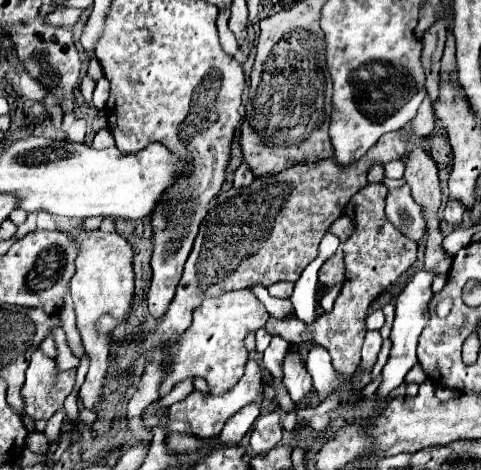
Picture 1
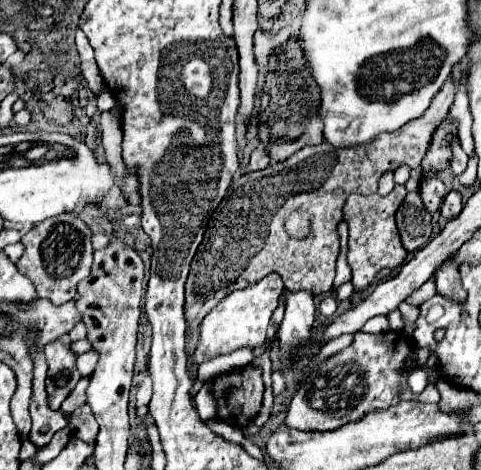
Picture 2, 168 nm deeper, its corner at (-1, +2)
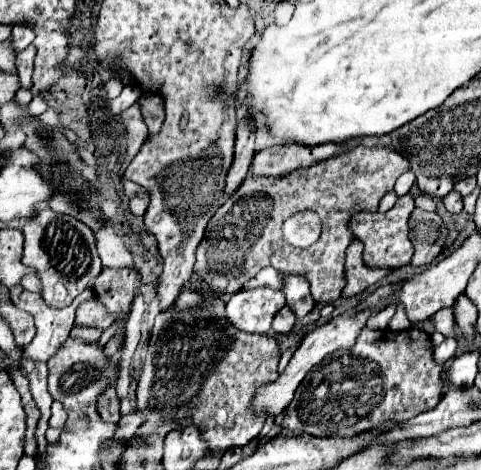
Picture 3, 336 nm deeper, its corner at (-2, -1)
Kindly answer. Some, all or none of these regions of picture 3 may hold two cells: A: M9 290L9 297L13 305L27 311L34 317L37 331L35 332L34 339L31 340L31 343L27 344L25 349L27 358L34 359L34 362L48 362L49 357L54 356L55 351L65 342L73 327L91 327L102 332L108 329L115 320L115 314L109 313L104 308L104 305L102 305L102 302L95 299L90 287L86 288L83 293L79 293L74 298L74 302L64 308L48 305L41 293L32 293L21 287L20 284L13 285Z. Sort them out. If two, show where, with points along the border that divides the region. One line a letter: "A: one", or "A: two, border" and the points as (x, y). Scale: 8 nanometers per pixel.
A: two, border (93, 296), (83, 299), (77, 305), (72, 323), (73, 326)

